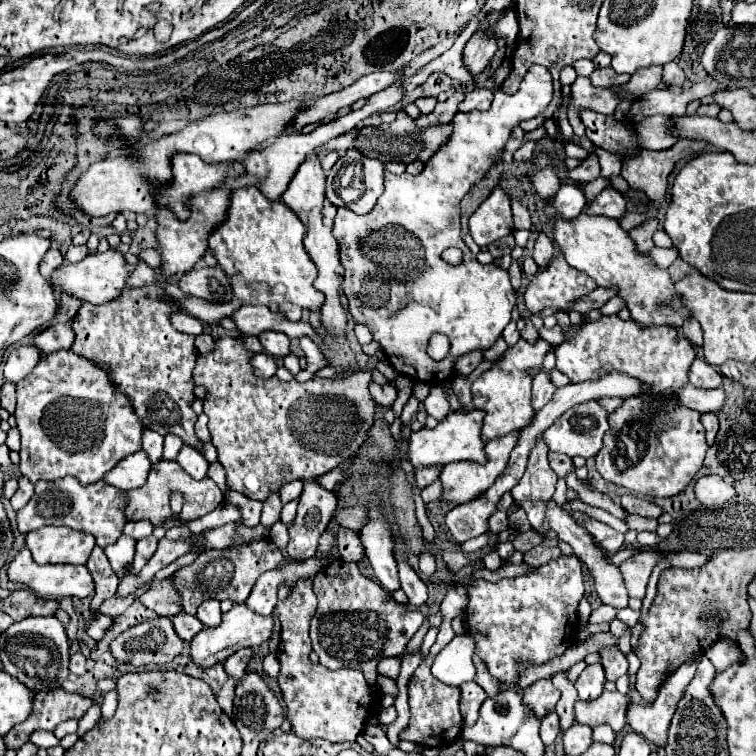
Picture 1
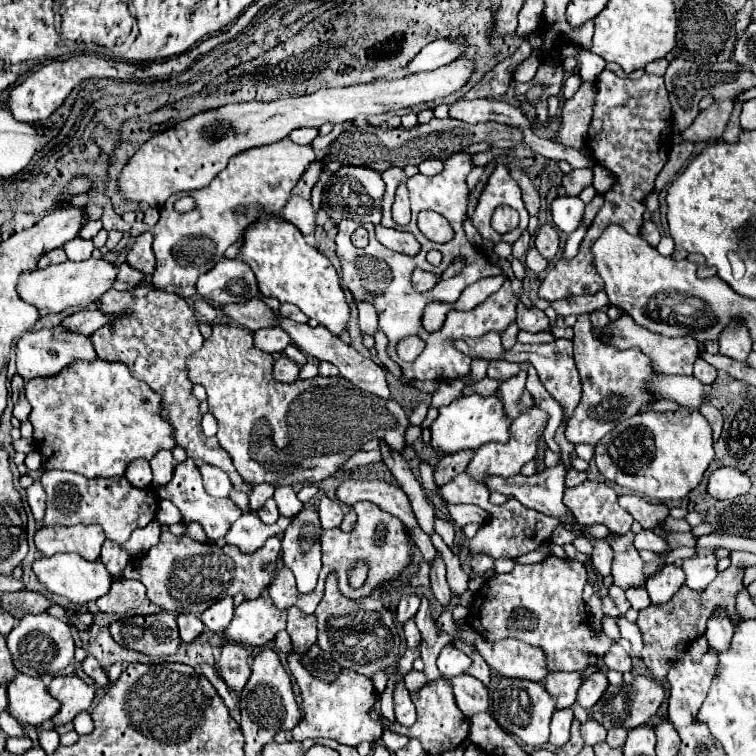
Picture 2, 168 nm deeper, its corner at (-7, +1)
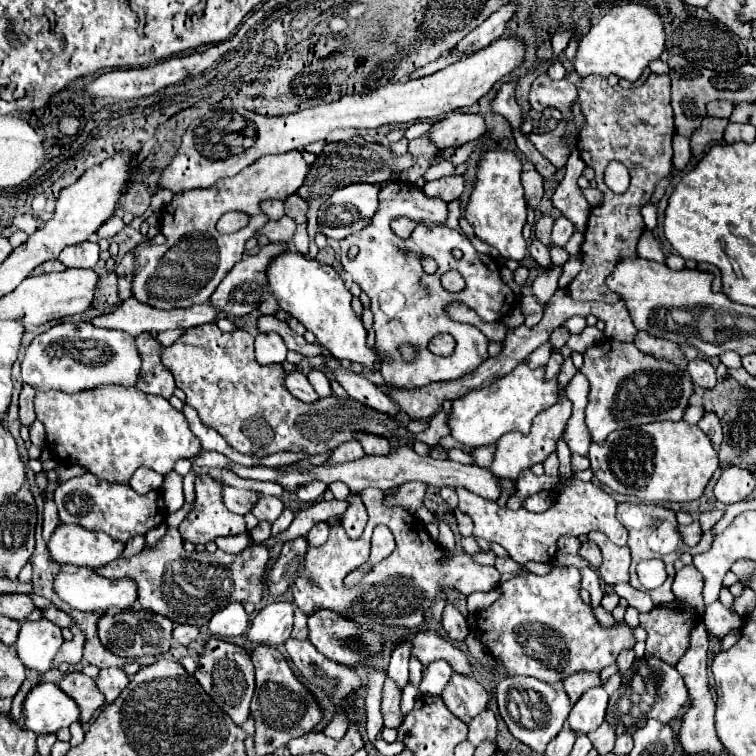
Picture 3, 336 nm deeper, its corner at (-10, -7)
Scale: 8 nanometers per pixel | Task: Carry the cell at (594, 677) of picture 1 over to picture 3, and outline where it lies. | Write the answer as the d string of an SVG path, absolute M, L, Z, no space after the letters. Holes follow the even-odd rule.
M604 687L586 691L568 715L570 729L576 733L590 733L596 727L600 727L604 721L606 705L608 705L608 693L604 691Z

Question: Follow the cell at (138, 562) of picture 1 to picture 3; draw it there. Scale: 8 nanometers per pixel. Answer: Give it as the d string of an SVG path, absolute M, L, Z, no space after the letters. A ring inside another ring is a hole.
M168 529L154 547L146 547L140 555L130 559L114 559L106 567L100 567L98 573L110 579L132 575L138 585L138 601L144 609L160 613L174 623L204 627L214 613L222 611L234 601L258 603L262 599L268 559L270 555L264 545L248 545L236 555L224 553L220 549L216 553L188 553L182 545L180 531Z

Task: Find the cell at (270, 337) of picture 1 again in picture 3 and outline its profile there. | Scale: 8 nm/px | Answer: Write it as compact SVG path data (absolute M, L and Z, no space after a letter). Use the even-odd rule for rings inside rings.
M260 333L255 338L255 357L260 365L282 364L286 359L286 345L276 333Z

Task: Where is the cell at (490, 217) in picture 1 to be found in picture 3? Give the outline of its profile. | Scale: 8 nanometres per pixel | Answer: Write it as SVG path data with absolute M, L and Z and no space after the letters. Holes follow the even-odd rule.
M488 149L480 155L476 169L476 183L470 193L470 201L464 209L466 221L474 227L476 237L500 251L502 257L522 261L526 255L526 241L522 227L526 225L526 199L520 183L522 163L510 149Z

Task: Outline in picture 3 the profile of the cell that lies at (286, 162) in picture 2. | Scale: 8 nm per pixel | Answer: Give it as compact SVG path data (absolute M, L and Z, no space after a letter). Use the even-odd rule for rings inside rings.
M288 151L284 155L264 157L260 163L246 167L234 177L220 179L208 189L176 193L174 199L160 211L160 217L164 219L162 229L166 243L154 245L140 241L132 251L136 263L132 295L156 309L176 309L208 303L220 281L242 259L244 243L256 233L256 227L262 227L268 221L266 213L260 209L260 203L266 199L286 199L288 195L296 193L302 187L306 173L308 165L300 151ZM226 211L242 211L250 215L248 225L232 235L218 233L216 221Z

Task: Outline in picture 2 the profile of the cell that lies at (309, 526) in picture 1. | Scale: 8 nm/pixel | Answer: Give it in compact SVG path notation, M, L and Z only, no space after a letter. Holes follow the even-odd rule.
M305 503L283 537L283 563L293 571L301 593L313 591L321 569L323 527L315 503Z

